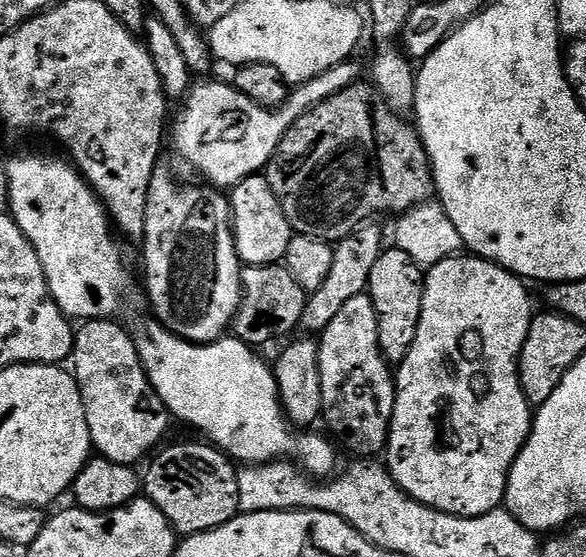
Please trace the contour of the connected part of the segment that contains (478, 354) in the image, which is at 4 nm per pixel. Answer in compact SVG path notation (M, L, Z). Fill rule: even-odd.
M457 255L442 259L442 263L431 266L424 278L424 298L422 299L422 315L418 319L418 335L414 335L414 343L404 361L399 362L395 374L396 402L392 412L392 425L388 429L386 468L398 483L402 491L406 491L418 503L455 517L481 517L504 505L504 492L508 486L508 472L516 461L521 447L528 441L528 433L534 420L533 406L529 405L522 391L520 382L520 352L526 343L526 335L532 326L534 310L528 298L529 286L516 274L501 265L495 265L485 257L475 255Z

